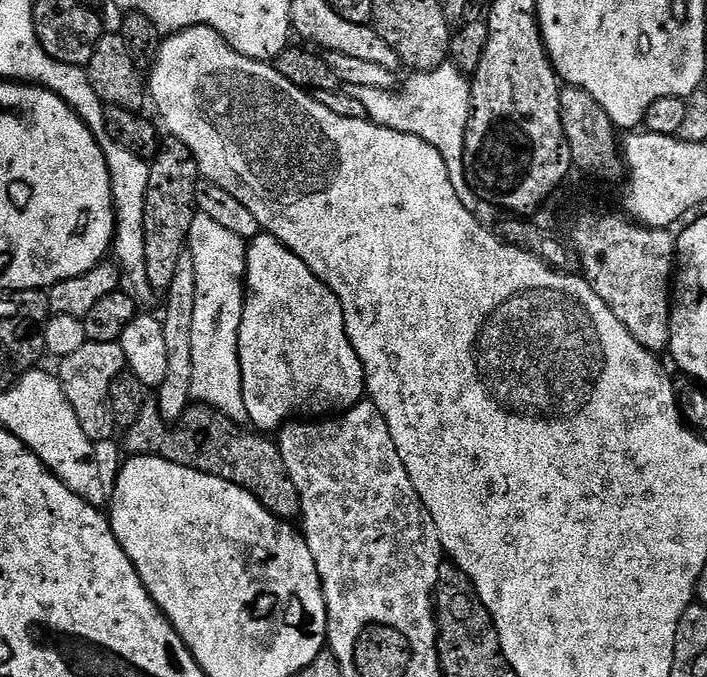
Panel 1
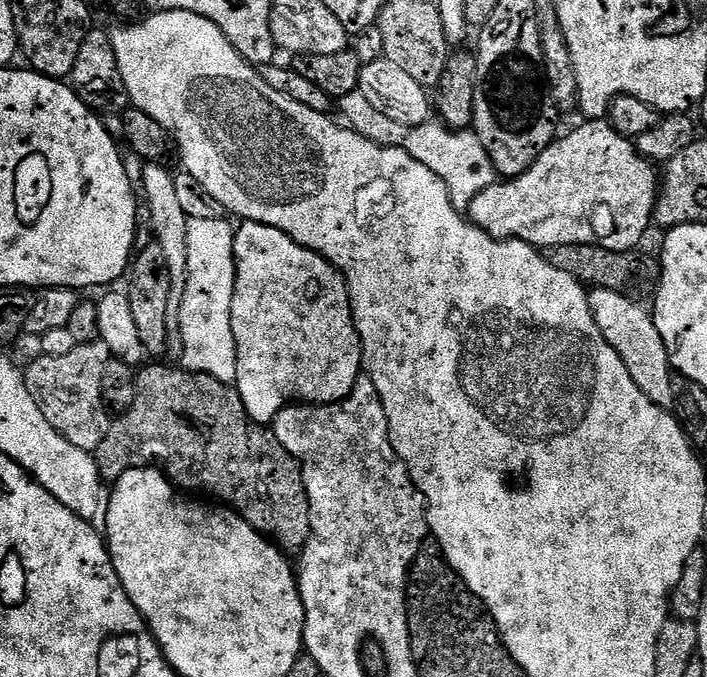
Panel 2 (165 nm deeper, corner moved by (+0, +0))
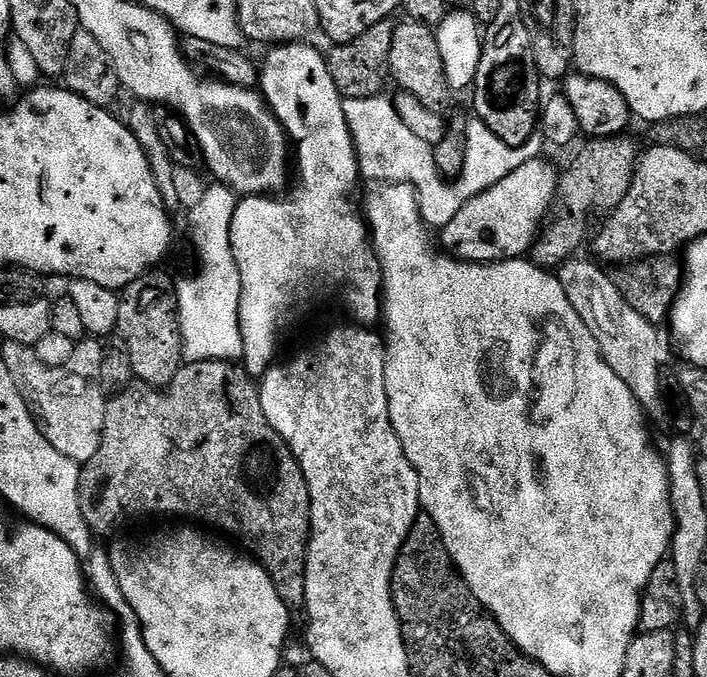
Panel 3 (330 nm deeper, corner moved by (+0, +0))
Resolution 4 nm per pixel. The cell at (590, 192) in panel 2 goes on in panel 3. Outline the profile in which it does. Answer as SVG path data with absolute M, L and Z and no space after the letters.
M544 158L528 160L522 166L518 166L514 174L506 174L502 182L494 182L490 190L482 190L482 194L470 198L470 202L466 202L466 206L462 206L462 210L458 210L458 214L454 214L454 218L450 218L450 222L439 229L439 247L451 259L463 260L470 264L497 264L499 260L521 259L533 251L536 237L540 235L546 217L553 211L557 183L557 169L552 169Z

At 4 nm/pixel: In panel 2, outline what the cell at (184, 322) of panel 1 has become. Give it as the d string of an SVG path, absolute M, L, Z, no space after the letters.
M147 163L143 170L143 182L140 185L142 196L146 198L148 214L154 232L154 242L161 246L162 254L166 257L166 266L170 266L170 302L166 313L166 326L168 327L169 357L183 357L184 343L180 333L180 315L182 314L182 294L186 294L186 257L187 257L187 227L188 215L179 204L174 189L175 177L168 172L165 165Z

